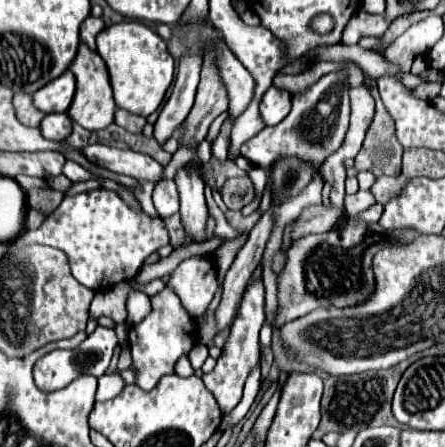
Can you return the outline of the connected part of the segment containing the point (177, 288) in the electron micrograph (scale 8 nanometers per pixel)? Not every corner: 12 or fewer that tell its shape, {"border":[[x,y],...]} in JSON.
{"border":[[213,257],[181,261],[167,287],[193,319],[219,289]]}

